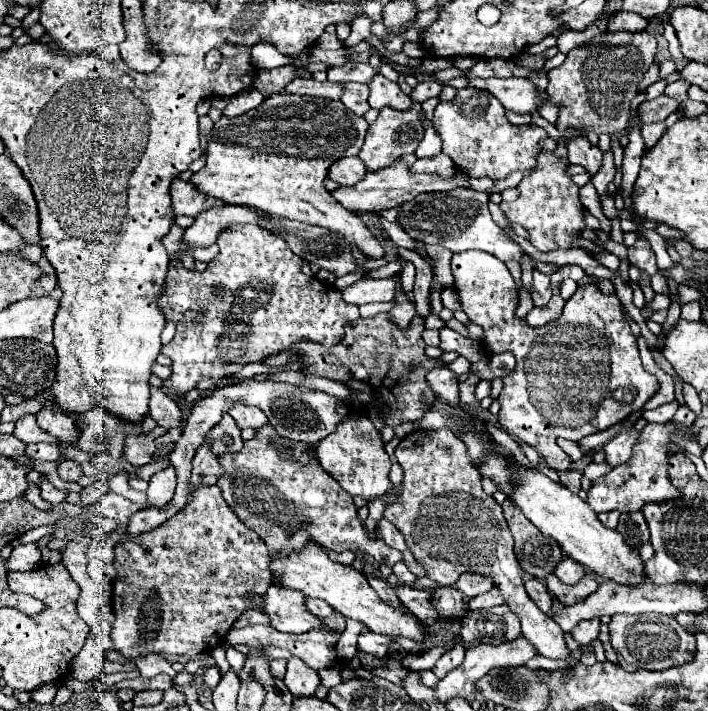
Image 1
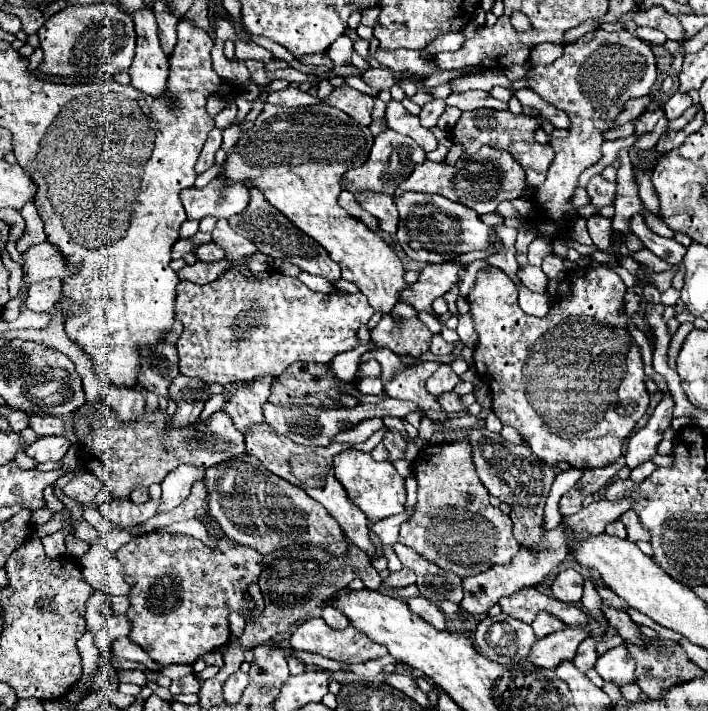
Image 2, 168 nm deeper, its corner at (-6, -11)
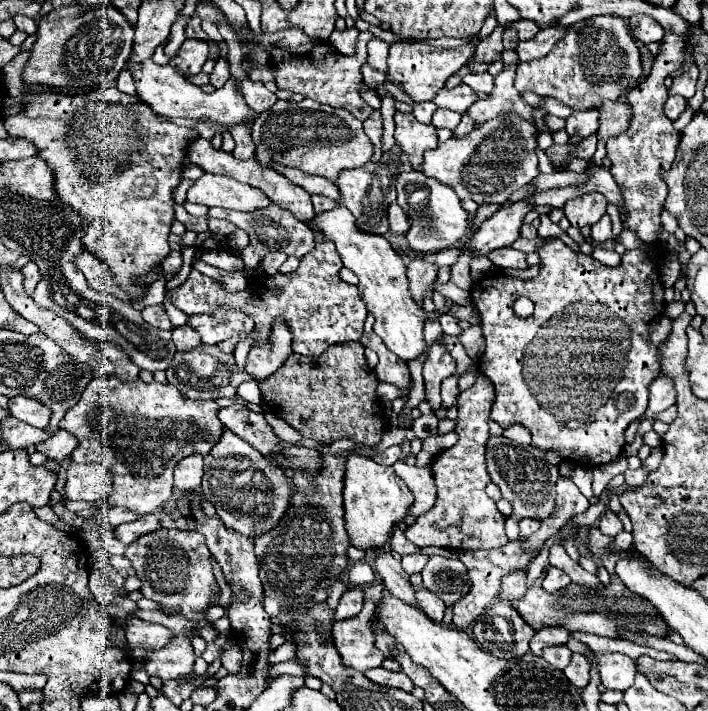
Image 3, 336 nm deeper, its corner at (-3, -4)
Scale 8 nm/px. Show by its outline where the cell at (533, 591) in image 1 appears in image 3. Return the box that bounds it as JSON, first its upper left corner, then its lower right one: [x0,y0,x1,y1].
[529,628,569,656]

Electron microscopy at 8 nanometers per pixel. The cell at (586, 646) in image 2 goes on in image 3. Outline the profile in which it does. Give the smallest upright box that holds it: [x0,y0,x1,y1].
[563,654,589,690]

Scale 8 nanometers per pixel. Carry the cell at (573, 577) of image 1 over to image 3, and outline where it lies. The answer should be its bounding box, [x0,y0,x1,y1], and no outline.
[543,566,571,592]

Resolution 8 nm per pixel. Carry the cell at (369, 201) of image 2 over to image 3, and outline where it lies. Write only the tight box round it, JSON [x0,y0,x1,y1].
[389,204,409,234]

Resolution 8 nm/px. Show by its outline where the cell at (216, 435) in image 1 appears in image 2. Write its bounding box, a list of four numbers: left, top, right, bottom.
[84,401,244,499]

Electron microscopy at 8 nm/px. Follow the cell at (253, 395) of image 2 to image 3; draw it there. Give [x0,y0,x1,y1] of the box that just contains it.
[247,320,293,380]

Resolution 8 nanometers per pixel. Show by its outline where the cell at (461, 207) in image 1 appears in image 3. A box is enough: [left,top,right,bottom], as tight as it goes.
[397,172,469,252]

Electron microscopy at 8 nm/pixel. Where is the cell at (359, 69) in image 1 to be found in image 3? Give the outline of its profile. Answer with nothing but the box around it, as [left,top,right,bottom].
[367,38,389,72]

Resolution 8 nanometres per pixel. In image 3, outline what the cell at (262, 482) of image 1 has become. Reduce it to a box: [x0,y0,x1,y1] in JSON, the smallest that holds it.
[203,428,293,538]

